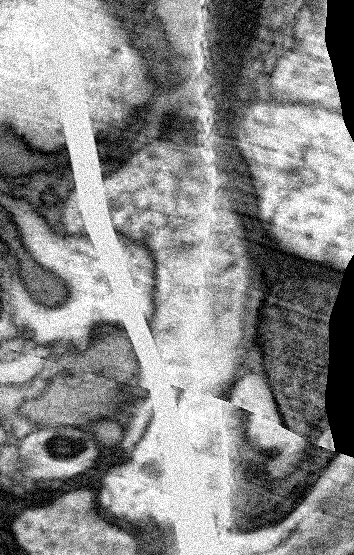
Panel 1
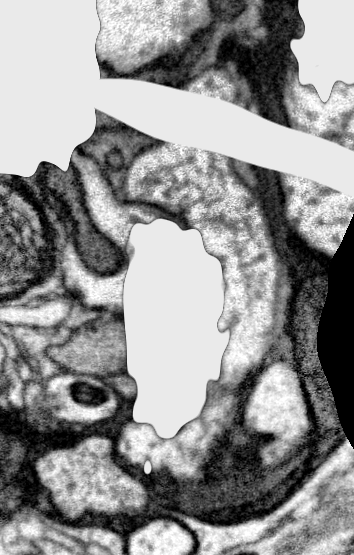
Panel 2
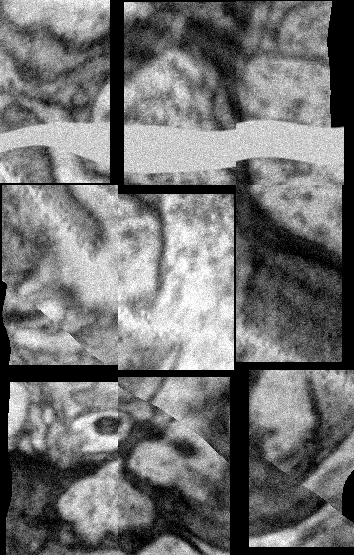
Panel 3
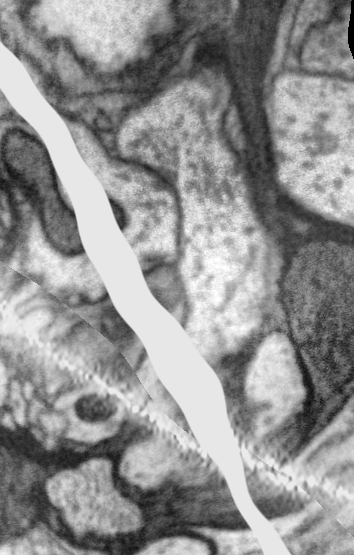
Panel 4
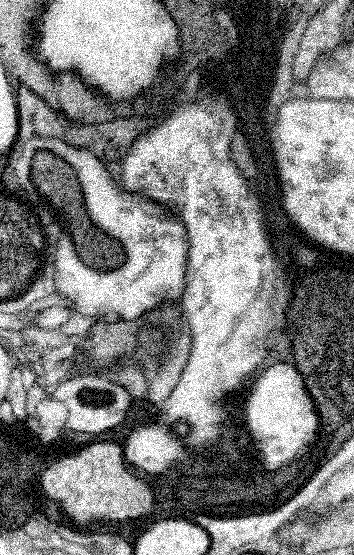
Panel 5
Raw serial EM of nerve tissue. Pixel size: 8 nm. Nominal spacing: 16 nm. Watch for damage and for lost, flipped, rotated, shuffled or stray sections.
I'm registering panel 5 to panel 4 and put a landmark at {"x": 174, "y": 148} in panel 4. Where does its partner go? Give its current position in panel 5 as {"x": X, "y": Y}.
{"x": 183, "y": 178}

